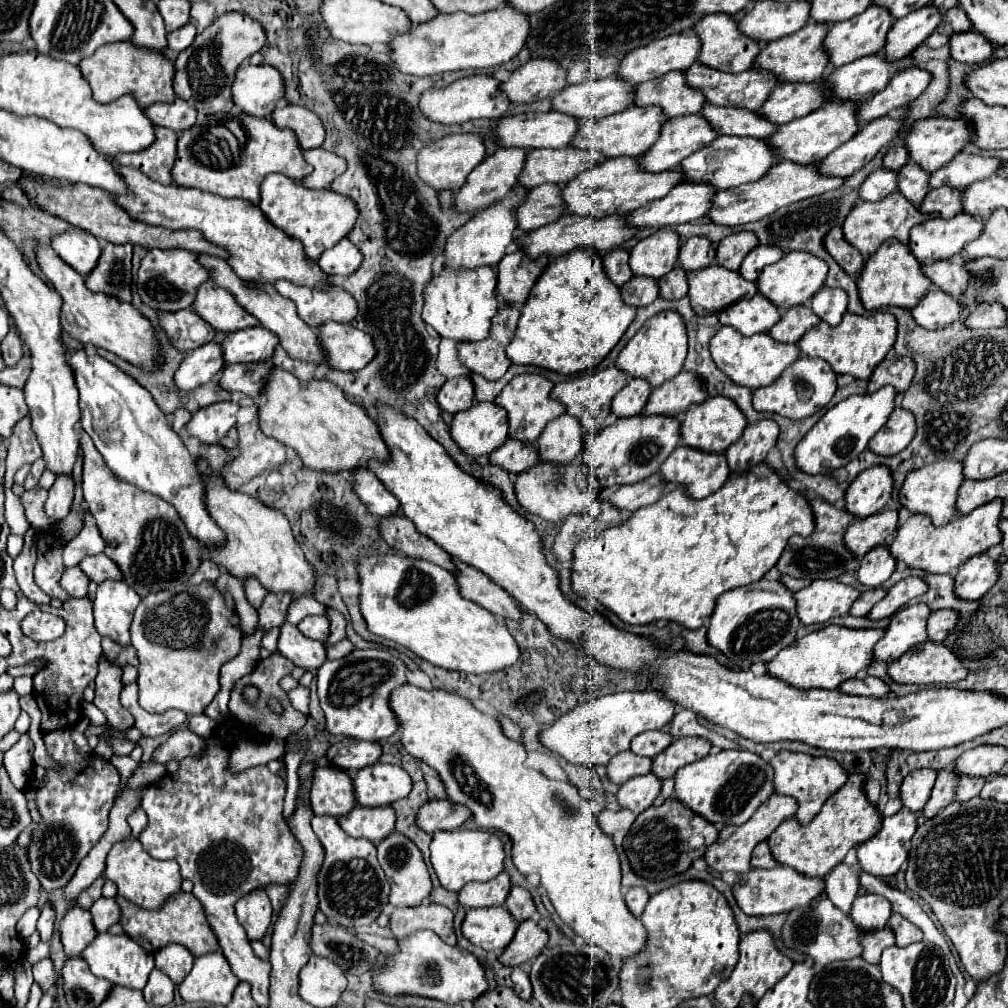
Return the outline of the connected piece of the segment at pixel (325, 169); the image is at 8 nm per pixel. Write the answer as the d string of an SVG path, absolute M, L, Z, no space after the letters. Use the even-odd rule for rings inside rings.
M323 148L305 150L303 156L313 166L313 172L305 180L301 180L301 184L305 188L315 188L315 190L329 188L331 182L339 174L343 174L343 170L345 170L345 160L337 154L331 154L327 150L323 150Z

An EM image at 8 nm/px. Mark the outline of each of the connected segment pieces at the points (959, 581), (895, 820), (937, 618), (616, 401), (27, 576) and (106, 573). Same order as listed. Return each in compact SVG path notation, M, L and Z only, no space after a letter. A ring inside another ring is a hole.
M987 554L973 556L969 562L961 564L955 574L955 594L961 600L979 600L981 594L997 582L997 564Z
M901 808L895 816L883 818L881 830L859 844L859 868L873 876L893 876L909 856L911 838L917 830L917 818L911 810Z
M937 610L929 614L927 622L927 640L943 642L945 636L955 628L957 614L953 610Z
M631 378L631 380L627 382L627 386L613 398L613 402L611 402L611 412L613 412L617 418L637 416L637 414L645 408L649 394L651 394L649 382L645 382L645 380L641 380L641 378Z
M29 528L25 534L25 546L21 550L21 554L14 559L14 571L17 584L21 588L21 592L37 602L37 604L49 604L49 596L43 594L35 584L33 584L33 566L37 560L37 530Z
M97 554L97 556L89 556L89 558L83 558L79 562L79 568L83 570L83 574L87 574L89 580L101 584L105 580L119 580L121 576L121 570L117 568L117 564L107 558L105 554Z

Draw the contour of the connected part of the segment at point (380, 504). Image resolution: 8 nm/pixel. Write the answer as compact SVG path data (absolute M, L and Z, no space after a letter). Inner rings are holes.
M365 468L361 470L353 470L353 490L359 496L361 502L365 502L367 510L377 516L389 516L389 514L399 514L399 502L393 494L389 494L385 490L385 486L381 482L377 482L377 476Z

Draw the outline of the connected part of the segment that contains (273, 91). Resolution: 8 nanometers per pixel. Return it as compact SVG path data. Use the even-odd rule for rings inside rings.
M271 66L239 68L231 86L233 104L249 116L267 118L283 98L281 74Z

